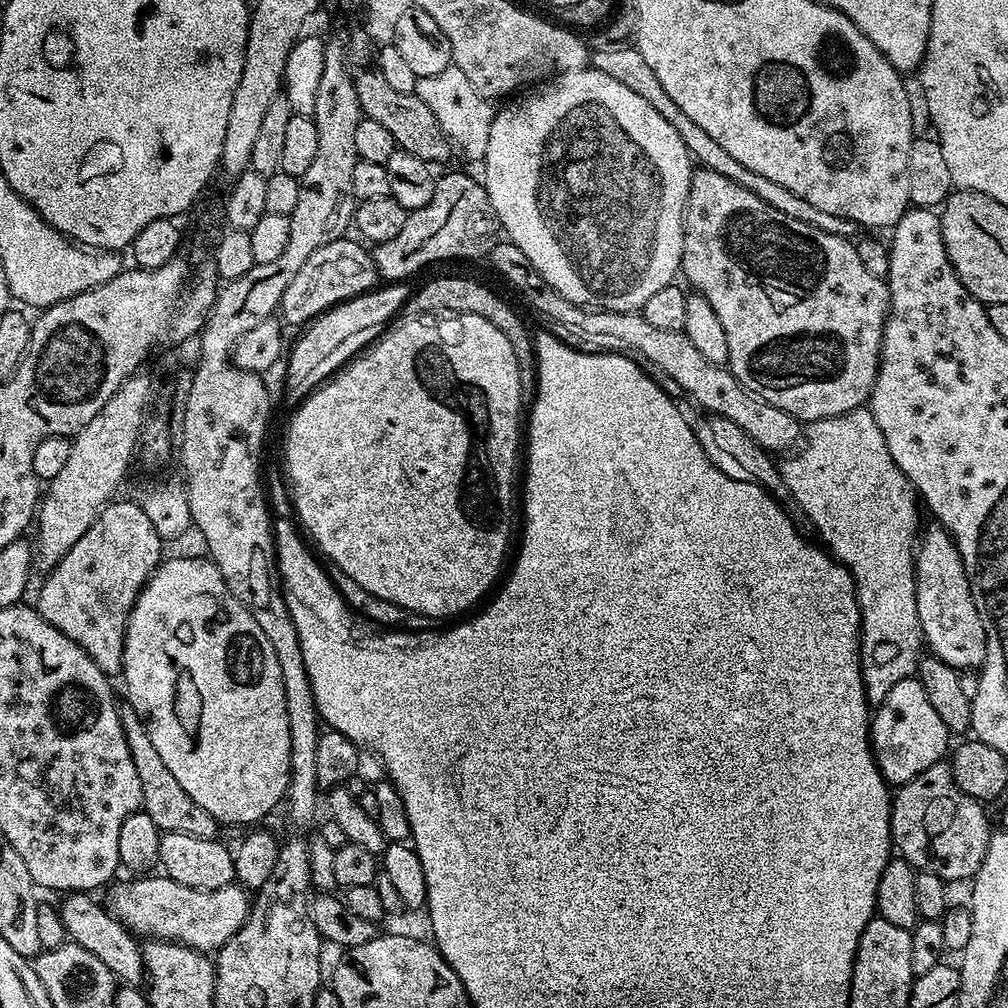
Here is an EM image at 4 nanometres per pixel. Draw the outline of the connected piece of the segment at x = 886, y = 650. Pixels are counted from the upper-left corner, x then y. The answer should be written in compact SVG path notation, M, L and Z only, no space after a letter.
M868 406L855 408L841 416L811 421L803 429L802 447L785 455L779 461L778 467L794 504L808 515L808 520L816 527L817 534L825 540L823 543L827 551L852 573L862 621L860 673L864 679L864 692L868 695L869 705L880 704L886 694L890 694L890 690L898 686L898 682L909 679L917 671L922 659L914 555L918 533L922 528L922 508L918 503L916 490L906 478L906 474L898 470L894 458L890 458L886 438L882 438L882 430L878 430L872 409Z

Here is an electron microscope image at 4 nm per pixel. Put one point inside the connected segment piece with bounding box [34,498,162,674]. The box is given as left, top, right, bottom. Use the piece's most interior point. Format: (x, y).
(89, 595)

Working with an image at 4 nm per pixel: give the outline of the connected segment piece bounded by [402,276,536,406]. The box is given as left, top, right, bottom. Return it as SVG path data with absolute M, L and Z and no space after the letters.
M436 276L428 280L420 289L413 291L402 309L408 318L426 316L429 314L478 314L478 318L486 318L486 322L494 322L506 338L510 338L510 346L514 346L514 354L518 358L520 371L520 399L525 405L531 406L536 400L536 350L534 336L526 325L520 321L520 316L495 292L468 276Z

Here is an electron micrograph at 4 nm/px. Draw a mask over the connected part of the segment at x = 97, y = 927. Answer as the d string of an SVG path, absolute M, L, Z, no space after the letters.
M68 894L63 897L64 905L59 905L58 911L71 943L90 950L94 958L102 958L102 962L106 962L106 966L115 974L121 985L143 985L146 973L141 941L129 932L101 901L99 904L92 899L96 898L88 894Z

